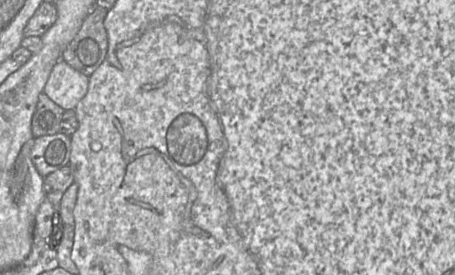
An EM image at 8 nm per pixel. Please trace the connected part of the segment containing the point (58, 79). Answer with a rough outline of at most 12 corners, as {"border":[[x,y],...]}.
{"border":[[64,60],[53,67],[43,92],[75,110],[89,77]]}

